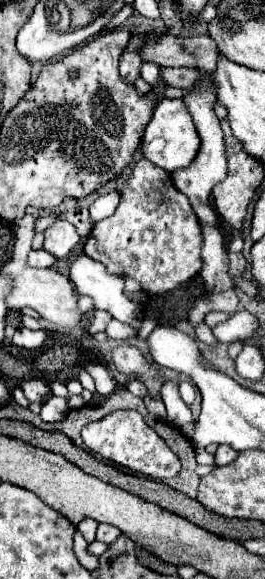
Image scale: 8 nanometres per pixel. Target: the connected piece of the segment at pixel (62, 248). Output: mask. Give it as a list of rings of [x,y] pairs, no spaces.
[[[57,220],[53,222],[45,232],[45,242],[43,242],[43,248],[51,254],[55,254],[57,258],[65,258],[73,246],[81,240],[75,226],[65,222],[65,220]]]

